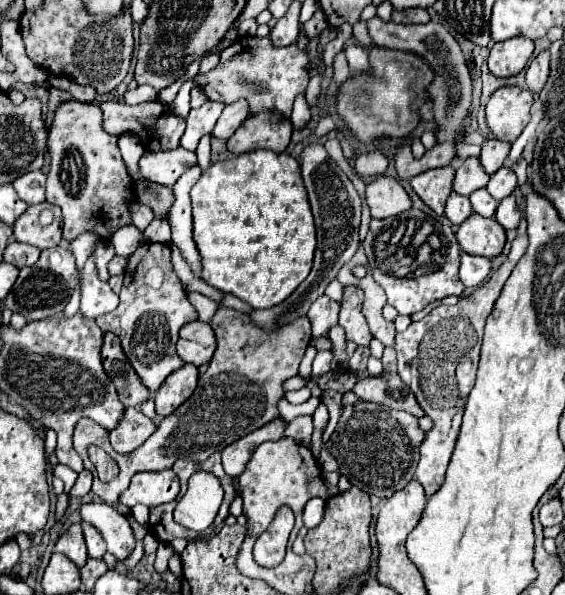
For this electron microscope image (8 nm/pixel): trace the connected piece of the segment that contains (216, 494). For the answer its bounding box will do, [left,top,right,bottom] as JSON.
[174,471,222,528]

